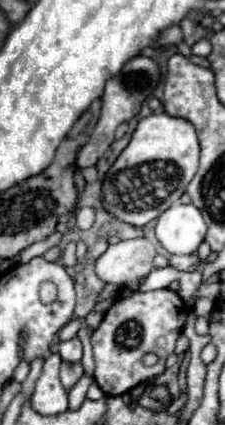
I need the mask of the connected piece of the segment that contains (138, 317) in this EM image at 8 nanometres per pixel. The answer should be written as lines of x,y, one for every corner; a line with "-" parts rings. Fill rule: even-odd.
173,290
135,292
125,298
117,298
107,310
101,326
93,332
93,358
95,358
95,382
107,396
121,396
133,390
141,382
151,382
165,372
165,360
175,350
175,342
185,326
189,308
-
153,352
159,362
153,366
143,364
143,356

